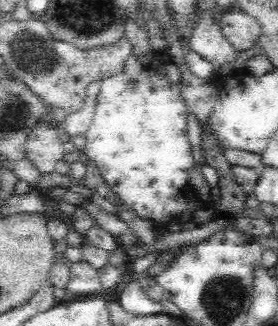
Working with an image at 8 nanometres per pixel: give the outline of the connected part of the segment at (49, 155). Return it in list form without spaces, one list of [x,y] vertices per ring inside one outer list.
[[[46,121],[38,123],[27,136],[24,145],[26,159],[39,173],[51,173],[59,161],[64,159],[62,127],[54,127]]]

